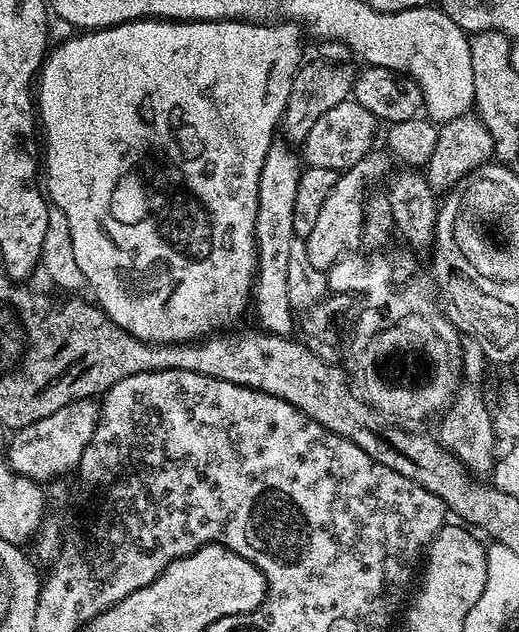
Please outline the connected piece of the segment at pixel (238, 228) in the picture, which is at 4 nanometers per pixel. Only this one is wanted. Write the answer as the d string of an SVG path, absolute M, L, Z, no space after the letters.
M136 19L133 23L120 23L117 27L89 29L84 33L74 34L72 37L58 42L46 54L45 62L41 65L39 78L35 83L35 115L39 120L40 130L43 132L43 183L47 188L48 198L51 200L52 206L62 210L63 216L67 217L71 244L72 248L75 249L75 260L83 271L88 290L93 290L94 296L92 295L92 298L97 306L104 311L107 317L111 317L111 321L115 321L115 325L119 325L119 329L127 329L127 333L131 333L136 339L142 339L145 343L179 343L184 345L200 341L220 332L217 331L220 327L231 326L244 313L245 307L247 311L250 306L257 269L257 239L253 234L255 233L255 217L257 216L257 198L259 197L259 173L263 169L267 149L275 142L275 132L281 122L281 114L285 111L293 78L297 76L297 68L303 63L303 58L301 59L302 28L293 21L277 21L274 24L274 27L265 27L269 25L264 22L246 23L235 19L225 19L222 23L178 23L164 19Z

